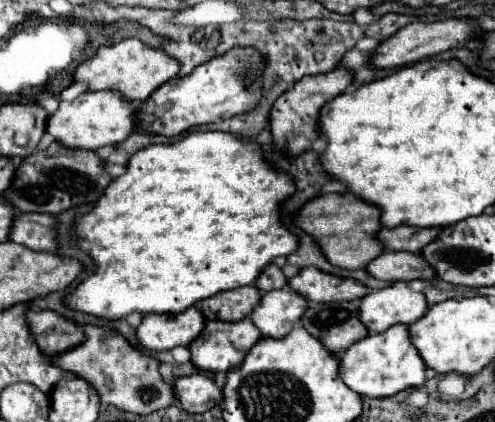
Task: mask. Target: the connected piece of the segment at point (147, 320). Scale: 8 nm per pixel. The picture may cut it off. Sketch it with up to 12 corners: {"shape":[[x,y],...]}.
{"shape":[[147,314],[137,338],[149,350],[189,346],[205,318],[181,314]]}

